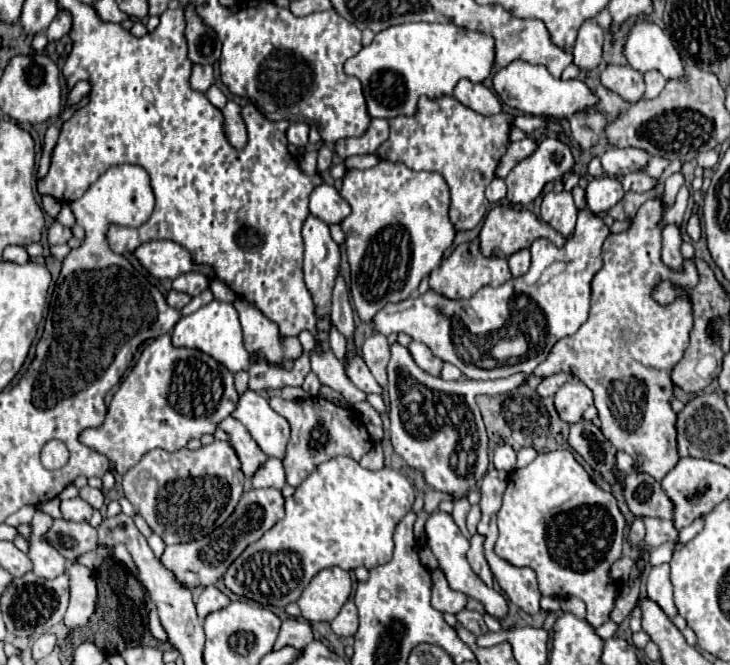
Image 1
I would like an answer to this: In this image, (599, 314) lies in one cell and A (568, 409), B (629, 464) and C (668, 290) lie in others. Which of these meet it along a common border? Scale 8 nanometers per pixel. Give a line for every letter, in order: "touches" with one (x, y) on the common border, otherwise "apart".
A: touches (586, 387)
B: touches (630, 455)
C: touches (674, 285)

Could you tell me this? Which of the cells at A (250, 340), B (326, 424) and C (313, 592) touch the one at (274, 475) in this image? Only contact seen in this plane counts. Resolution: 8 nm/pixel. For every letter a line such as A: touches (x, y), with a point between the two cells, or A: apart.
A: apart
B: touches (284, 471)
C: apart

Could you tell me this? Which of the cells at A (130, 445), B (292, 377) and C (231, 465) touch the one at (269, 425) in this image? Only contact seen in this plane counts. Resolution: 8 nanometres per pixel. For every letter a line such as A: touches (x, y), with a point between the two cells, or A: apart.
A: touches (235, 405)
B: touches (255, 391)
C: apart

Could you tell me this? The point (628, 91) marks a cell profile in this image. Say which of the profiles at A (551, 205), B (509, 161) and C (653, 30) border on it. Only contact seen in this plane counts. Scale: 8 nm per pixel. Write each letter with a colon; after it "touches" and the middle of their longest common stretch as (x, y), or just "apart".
A: apart
B: apart
C: touches (634, 68)

